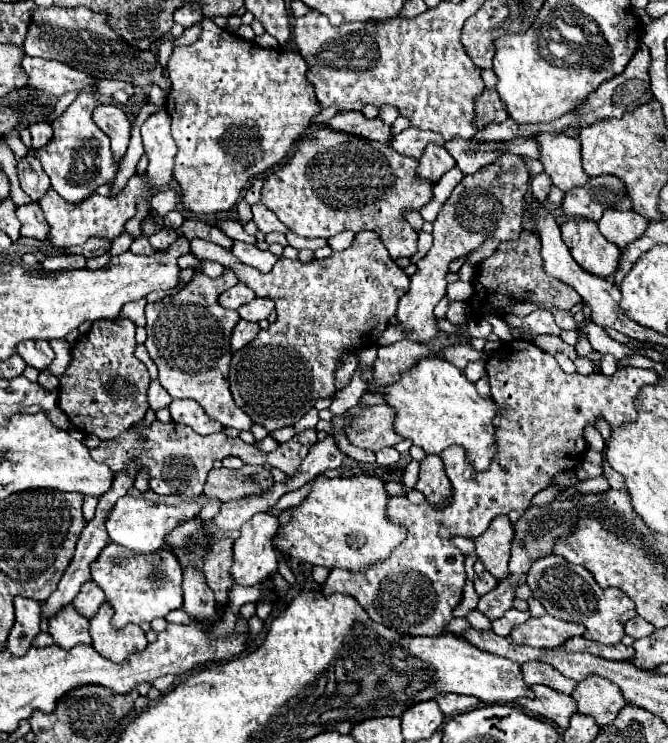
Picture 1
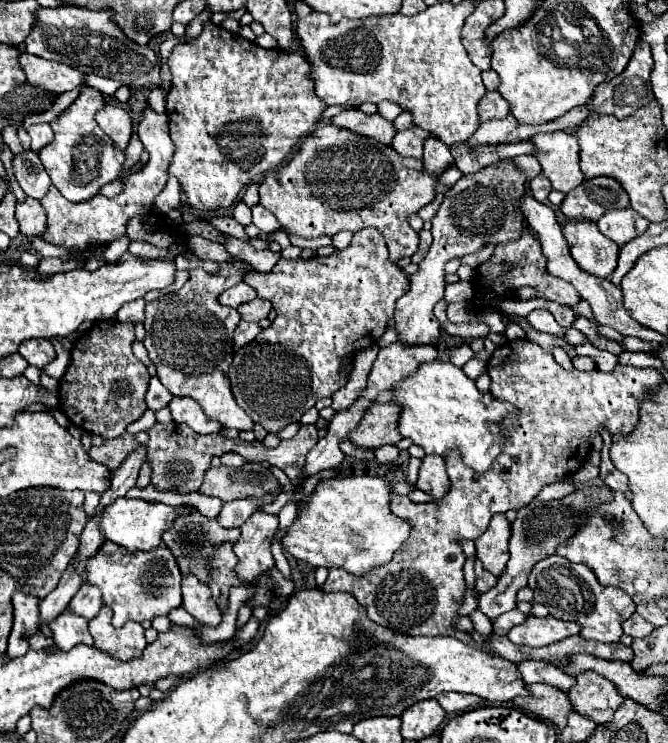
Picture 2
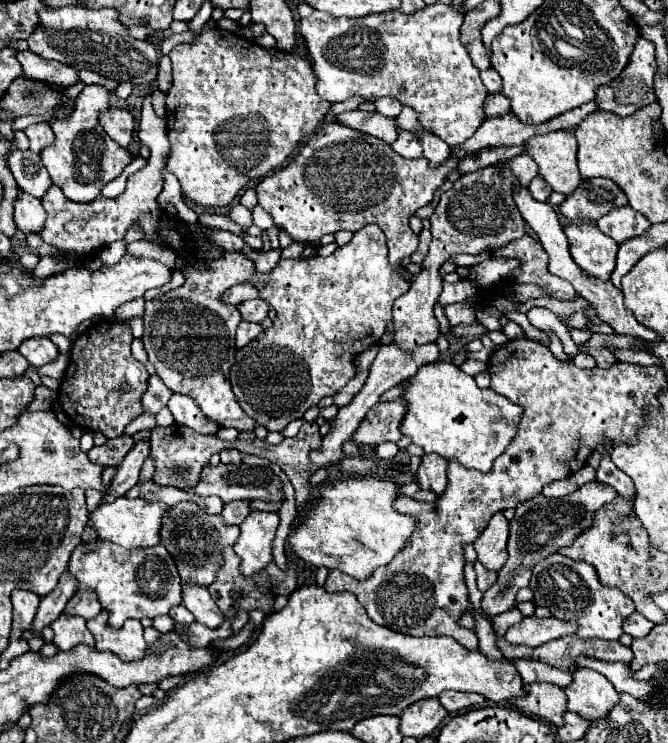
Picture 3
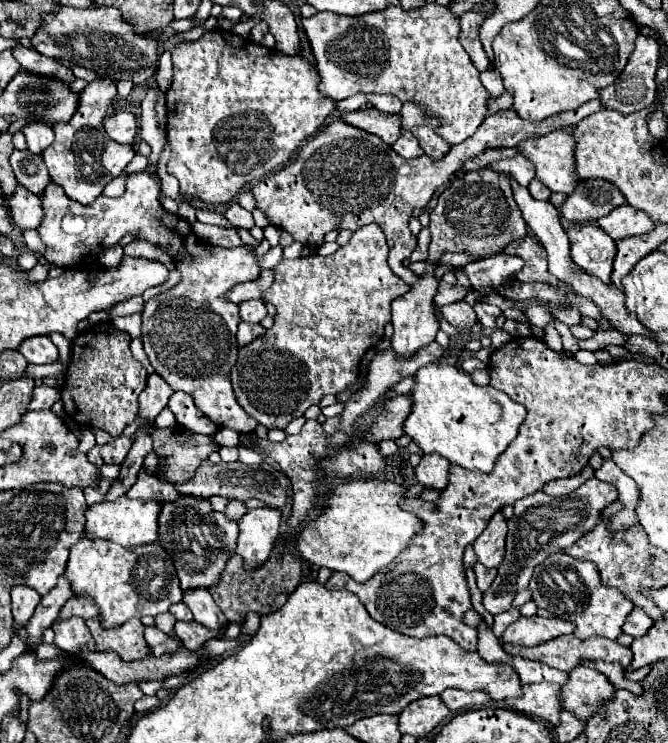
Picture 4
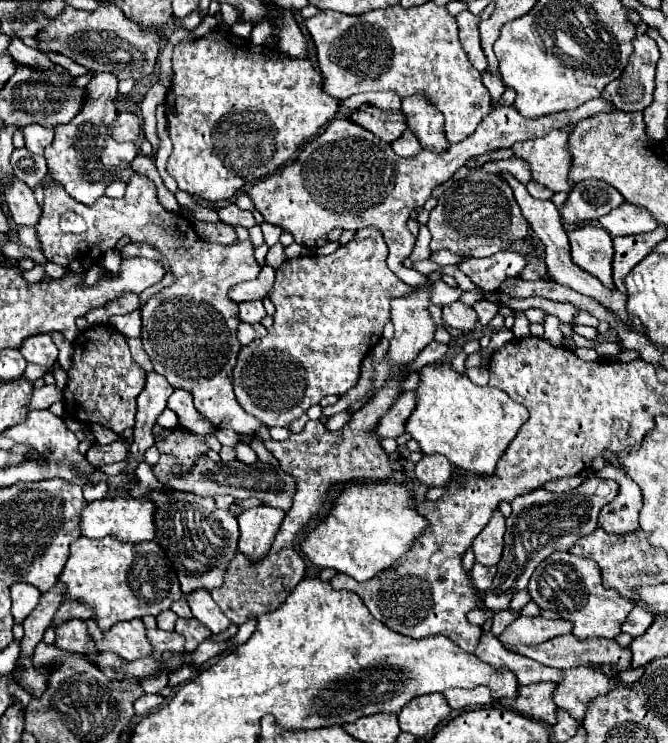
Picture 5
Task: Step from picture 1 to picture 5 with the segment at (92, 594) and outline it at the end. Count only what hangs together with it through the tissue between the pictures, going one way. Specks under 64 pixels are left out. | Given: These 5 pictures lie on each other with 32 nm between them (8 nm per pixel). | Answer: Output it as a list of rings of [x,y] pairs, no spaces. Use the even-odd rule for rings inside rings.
[[[64,602],[64,604],[58,608],[58,612],[56,612],[54,620],[52,620],[52,628],[60,626],[62,622],[66,622],[66,620],[70,620],[70,618],[88,620],[90,616],[92,616],[92,608],[88,608],[84,602]]]

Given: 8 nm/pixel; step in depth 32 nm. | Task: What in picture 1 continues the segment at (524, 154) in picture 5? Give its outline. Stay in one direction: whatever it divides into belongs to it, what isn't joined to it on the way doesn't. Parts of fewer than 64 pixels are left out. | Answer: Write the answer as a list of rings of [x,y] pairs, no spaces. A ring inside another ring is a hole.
[[[564,132],[540,134],[536,136],[540,146],[540,162],[544,172],[550,176],[552,184],[562,192],[568,192],[576,186],[584,186],[588,176],[582,170],[580,158],[580,140]]]

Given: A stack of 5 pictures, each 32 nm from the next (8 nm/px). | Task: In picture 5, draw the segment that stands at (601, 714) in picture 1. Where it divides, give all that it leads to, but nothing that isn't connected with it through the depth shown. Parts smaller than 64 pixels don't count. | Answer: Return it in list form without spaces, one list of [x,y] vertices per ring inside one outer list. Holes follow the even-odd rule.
[[[578,666],[564,670],[564,680],[556,684],[552,700],[556,700],[556,706],[564,708],[572,718],[582,720],[588,700],[606,694],[608,690],[610,690],[610,680],[608,676],[604,676],[604,672]]]

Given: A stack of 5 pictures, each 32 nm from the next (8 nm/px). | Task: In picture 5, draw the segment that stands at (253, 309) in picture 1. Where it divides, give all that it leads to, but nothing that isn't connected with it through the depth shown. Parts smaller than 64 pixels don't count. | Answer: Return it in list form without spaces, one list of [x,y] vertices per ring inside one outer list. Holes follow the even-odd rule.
[[[256,300],[256,302],[240,302],[238,306],[240,306],[240,320],[242,322],[254,324],[254,322],[260,322],[266,316],[266,310],[264,310],[260,300]]]

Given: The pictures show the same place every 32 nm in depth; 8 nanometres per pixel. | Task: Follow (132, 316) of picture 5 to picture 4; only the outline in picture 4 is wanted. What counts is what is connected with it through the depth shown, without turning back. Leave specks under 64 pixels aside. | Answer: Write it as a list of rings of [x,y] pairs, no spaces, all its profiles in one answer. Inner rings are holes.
[[[130,314],[130,316],[116,316],[112,318],[112,324],[126,332],[130,338],[138,338],[140,336],[140,326],[142,326],[142,320],[140,320],[140,314]]]

